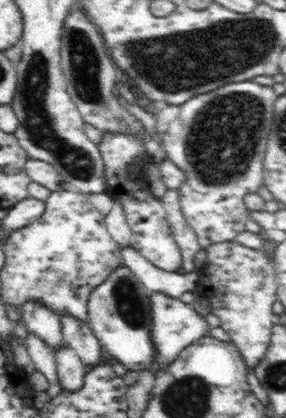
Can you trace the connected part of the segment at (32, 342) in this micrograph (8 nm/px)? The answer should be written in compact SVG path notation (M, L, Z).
M29 333L25 339L26 347L32 362L37 371L41 371L50 382L47 394L53 399L57 394L61 394L60 384L57 383L55 364L55 351L49 348L43 340L37 338L34 334Z

